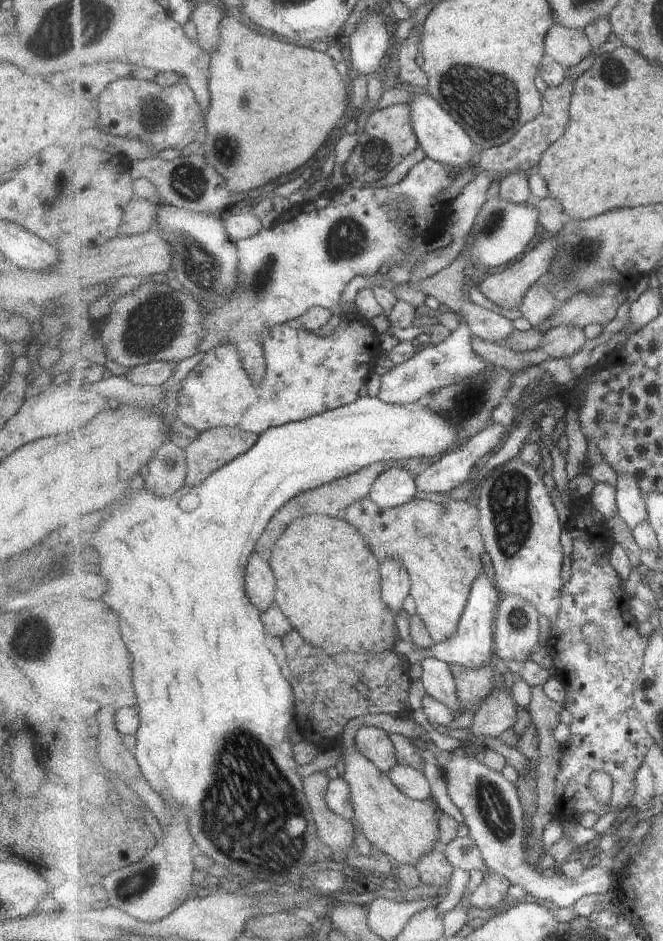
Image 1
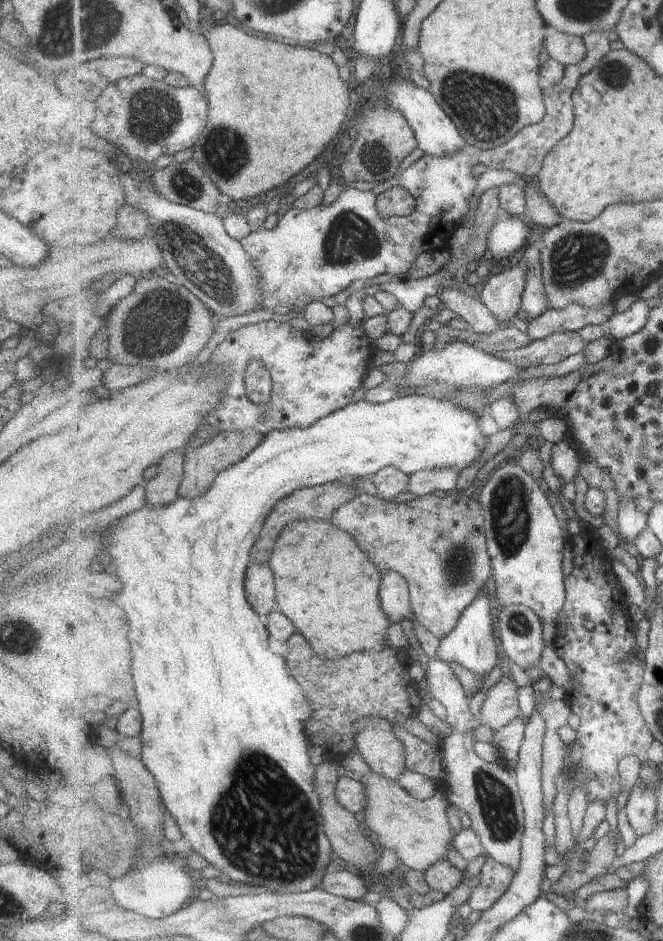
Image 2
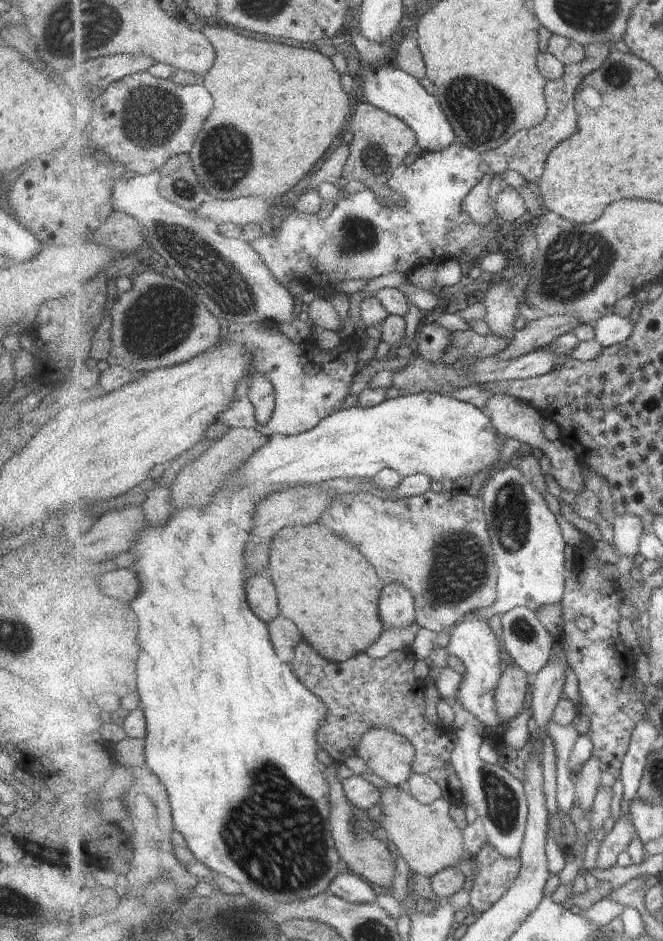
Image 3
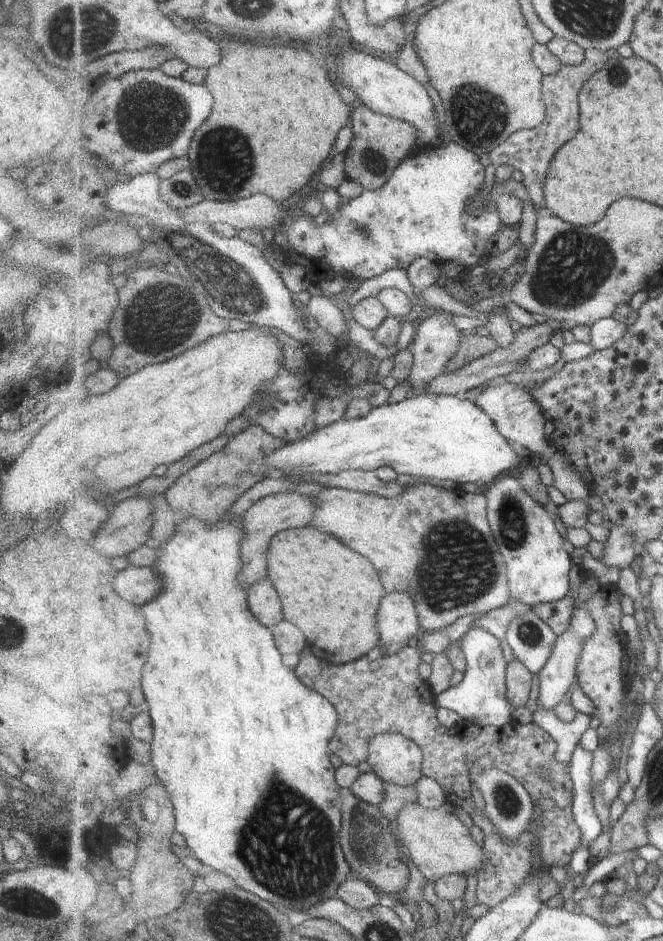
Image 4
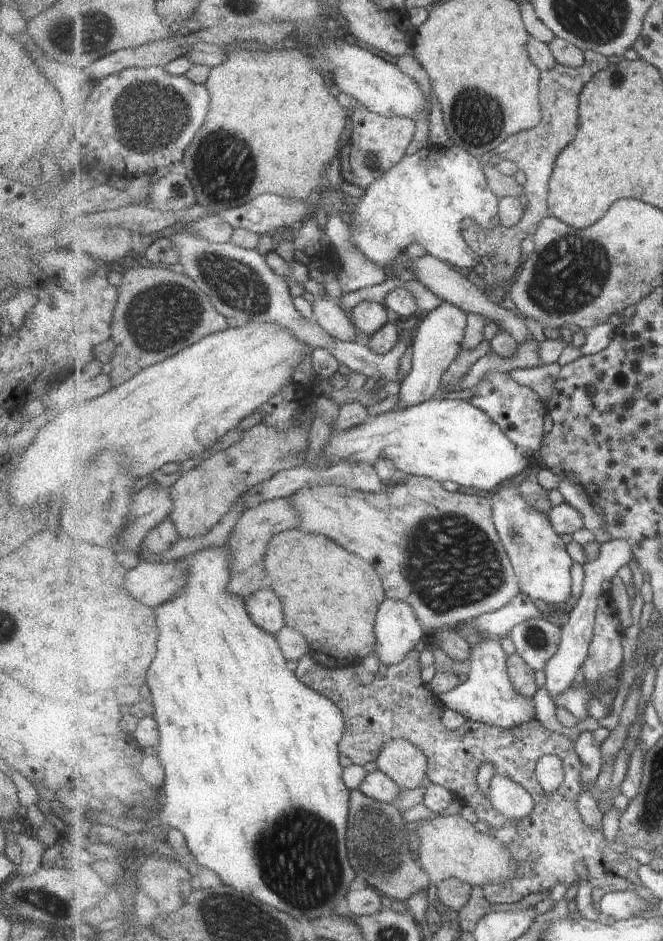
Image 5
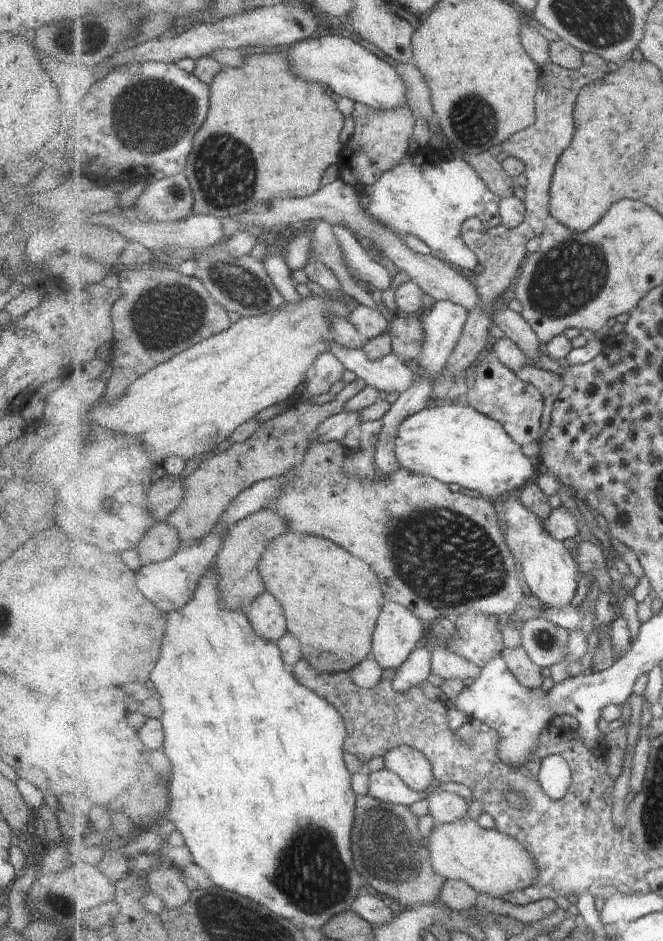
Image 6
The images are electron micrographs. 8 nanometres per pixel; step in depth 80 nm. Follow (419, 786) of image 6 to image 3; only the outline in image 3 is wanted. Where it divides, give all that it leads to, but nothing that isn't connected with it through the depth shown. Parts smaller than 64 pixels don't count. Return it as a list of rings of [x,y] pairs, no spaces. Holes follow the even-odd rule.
[[[370,730],[363,735],[359,752],[371,770],[393,787],[406,787],[415,774],[413,743],[395,731]]]

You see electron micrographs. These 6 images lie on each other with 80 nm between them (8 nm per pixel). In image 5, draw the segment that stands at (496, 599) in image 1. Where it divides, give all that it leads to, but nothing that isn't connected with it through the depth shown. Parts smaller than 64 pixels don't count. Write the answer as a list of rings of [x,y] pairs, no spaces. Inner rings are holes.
[[[487,634],[481,636],[479,642],[471,646],[471,650],[472,669],[468,679],[456,689],[439,695],[445,708],[455,710],[469,721],[485,723],[508,731],[525,727],[529,723],[536,723],[537,712],[535,712],[533,697],[527,698],[516,691],[508,671],[508,655],[501,648],[499,638]]]

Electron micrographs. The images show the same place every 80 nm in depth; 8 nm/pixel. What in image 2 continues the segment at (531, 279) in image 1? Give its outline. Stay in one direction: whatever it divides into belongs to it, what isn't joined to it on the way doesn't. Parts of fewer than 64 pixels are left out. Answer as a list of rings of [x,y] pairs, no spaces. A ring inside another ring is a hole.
[[[522,260],[515,267],[499,269],[482,282],[481,301],[501,321],[512,323],[522,310],[522,292],[527,273],[528,267]]]

